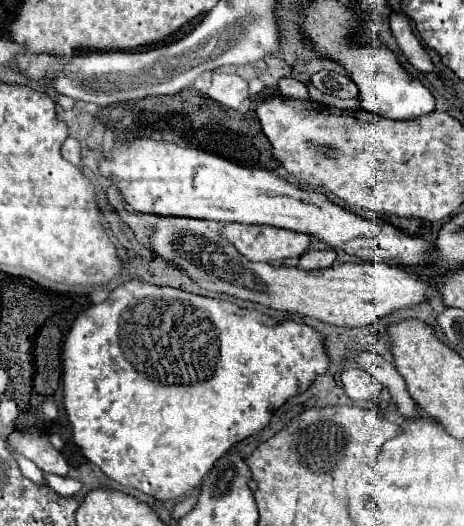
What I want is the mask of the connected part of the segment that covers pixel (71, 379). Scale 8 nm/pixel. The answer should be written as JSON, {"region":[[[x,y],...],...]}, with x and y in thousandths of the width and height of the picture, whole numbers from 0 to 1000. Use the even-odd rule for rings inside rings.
{"region":[[[274,534],[244,549],[235,565],[222,576],[196,580],[183,591],[175,591],[162,610],[153,614],[149,629],[136,641],[136,663],[131,663],[131,728],[136,728],[136,774],[149,793],[149,804],[157,812],[157,842],[170,850],[170,857],[205,880],[226,903],[235,903],[244,914],[300,930],[317,941],[330,941],[338,949],[377,949],[399,937],[407,937],[416,926],[429,922],[429,914],[446,903],[446,895],[459,888],[459,880],[489,861],[506,842],[558,823],[571,816],[588,793],[588,785],[610,774],[623,759],[666,740],[666,732],[696,709],[705,709],[713,694],[709,675],[700,671],[700,641],[657,618],[636,610],[593,610],[580,599],[567,599],[550,587],[524,587],[498,572],[481,568],[455,568],[416,561],[390,549],[373,546],[343,546],[330,538],[308,534]]]}

